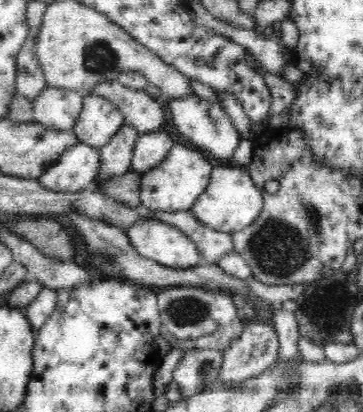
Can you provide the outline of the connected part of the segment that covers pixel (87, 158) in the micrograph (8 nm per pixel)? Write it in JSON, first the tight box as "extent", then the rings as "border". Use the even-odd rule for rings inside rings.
{"extent":[37,142,100,192],"border":[[[78,142],[67,148],[37,180],[52,192],[81,192],[92,187],[99,170],[100,149]]]}

